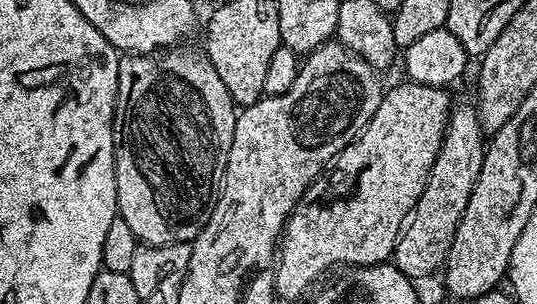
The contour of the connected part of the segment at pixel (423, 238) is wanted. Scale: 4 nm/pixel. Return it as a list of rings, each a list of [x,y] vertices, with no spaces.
[[[456,106],[447,120],[443,148],[437,153],[437,161],[433,161],[427,188],[421,193],[417,205],[411,210],[411,218],[395,242],[393,262],[407,279],[420,281],[435,270],[436,274],[446,264],[449,245],[461,221],[461,213],[465,213],[465,205],[469,205],[473,185],[481,173],[484,150],[485,133],[479,124],[478,110],[474,106]]]

